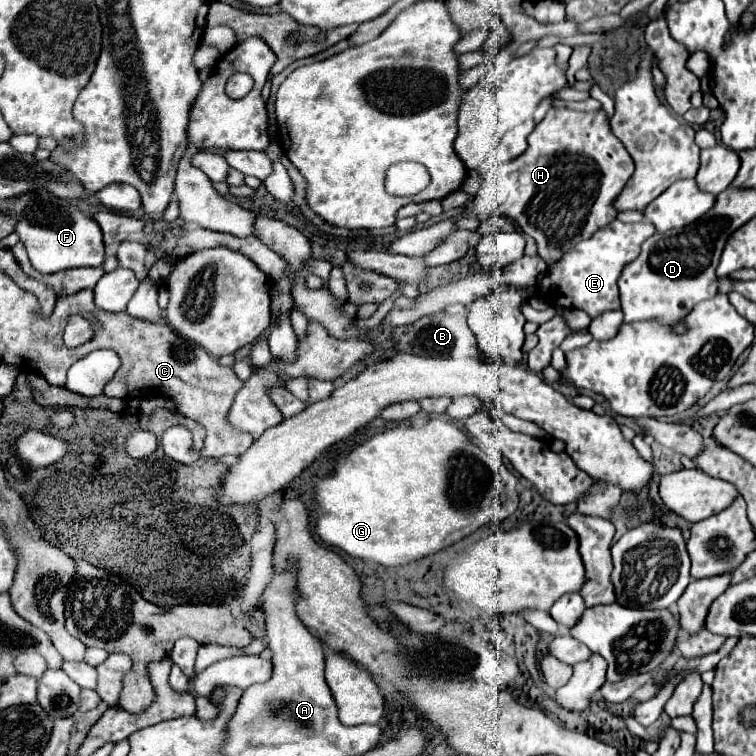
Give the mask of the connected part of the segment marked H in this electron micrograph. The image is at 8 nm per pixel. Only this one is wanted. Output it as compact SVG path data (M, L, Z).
M551 107L545 119L535 125L535 129L527 137L527 149L513 161L505 165L509 189L515 187L515 203L511 203L509 211L499 209L499 213L507 215L515 221L527 235L537 241L537 251L547 259L547 265L555 263L559 255L567 253L575 243L589 239L599 227L609 225L615 221L617 211L613 201L633 175L633 159L623 147L623 143L611 133L609 117L603 109L599 111L569 111L569 109L555 109Z

